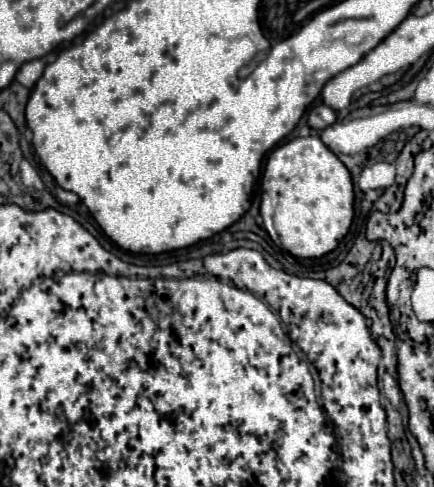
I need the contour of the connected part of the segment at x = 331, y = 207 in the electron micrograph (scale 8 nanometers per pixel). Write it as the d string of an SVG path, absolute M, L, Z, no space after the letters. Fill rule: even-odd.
M318 135L292 139L268 155L261 181L262 226L283 251L312 259L338 247L354 219L354 187L346 165ZM276 193L276 195L270 195Z

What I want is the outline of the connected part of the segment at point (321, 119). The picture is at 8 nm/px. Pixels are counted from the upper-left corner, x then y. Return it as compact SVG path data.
M324 103L312 107L310 113L308 113L308 125L310 125L312 129L316 129L316 131L326 129L326 127L332 125L334 121L336 121L336 111L334 111L332 107L324 105Z

